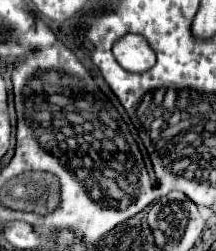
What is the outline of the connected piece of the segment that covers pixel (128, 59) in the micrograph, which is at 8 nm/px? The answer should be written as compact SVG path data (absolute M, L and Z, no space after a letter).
M126 34L114 44L114 56L118 64L122 64L130 72L144 72L154 66L156 56L148 42L142 36L136 34Z

